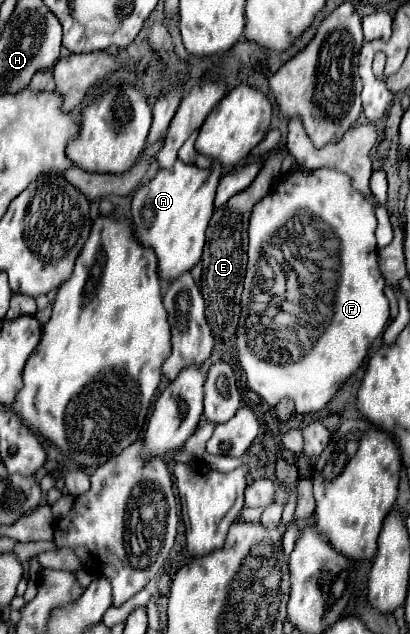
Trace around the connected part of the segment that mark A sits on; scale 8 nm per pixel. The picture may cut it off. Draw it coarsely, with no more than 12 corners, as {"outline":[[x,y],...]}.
{"outline":[[176,162],[132,196],[164,286],[202,258],[220,164]]}

